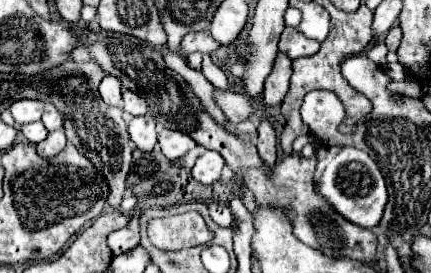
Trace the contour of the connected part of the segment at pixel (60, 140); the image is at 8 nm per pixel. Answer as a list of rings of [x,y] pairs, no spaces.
[[[57,130],[57,132],[51,132],[41,144],[37,144],[37,154],[45,160],[57,156],[59,152],[63,152],[65,148],[65,132],[63,130]]]

